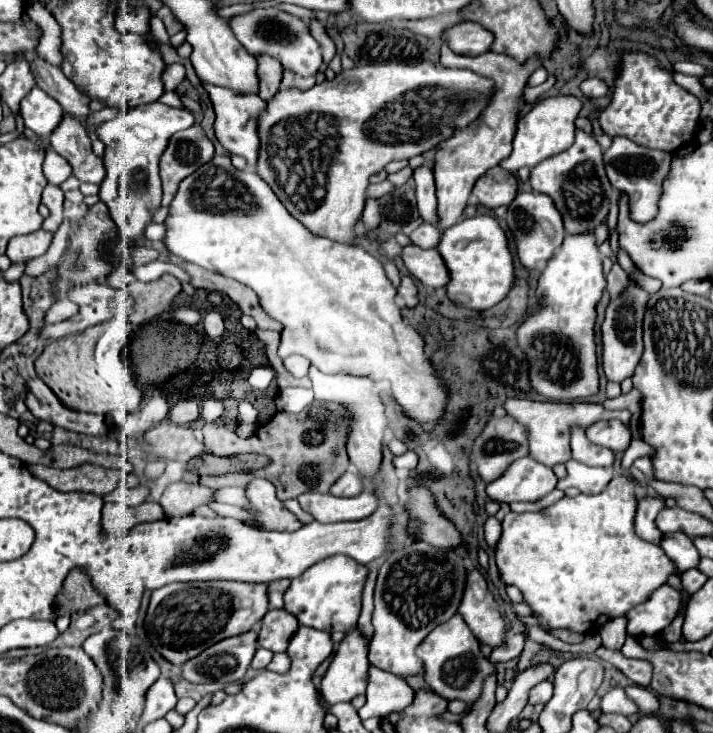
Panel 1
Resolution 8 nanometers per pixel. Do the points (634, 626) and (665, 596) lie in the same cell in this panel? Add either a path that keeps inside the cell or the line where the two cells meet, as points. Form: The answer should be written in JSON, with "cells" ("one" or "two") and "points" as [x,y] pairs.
{"cells":"one","points":[[645,619],[657,612]]}

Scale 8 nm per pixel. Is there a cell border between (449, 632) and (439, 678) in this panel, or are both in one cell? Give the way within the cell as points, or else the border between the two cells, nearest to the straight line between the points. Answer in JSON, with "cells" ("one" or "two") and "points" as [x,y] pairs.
{"cells":"one","points":[[436,672]]}

